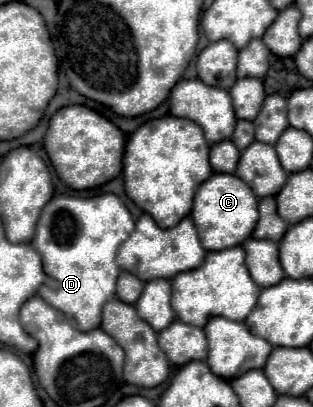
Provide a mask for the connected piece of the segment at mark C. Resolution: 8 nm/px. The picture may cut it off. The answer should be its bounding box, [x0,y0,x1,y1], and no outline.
[192,174,258,252]

